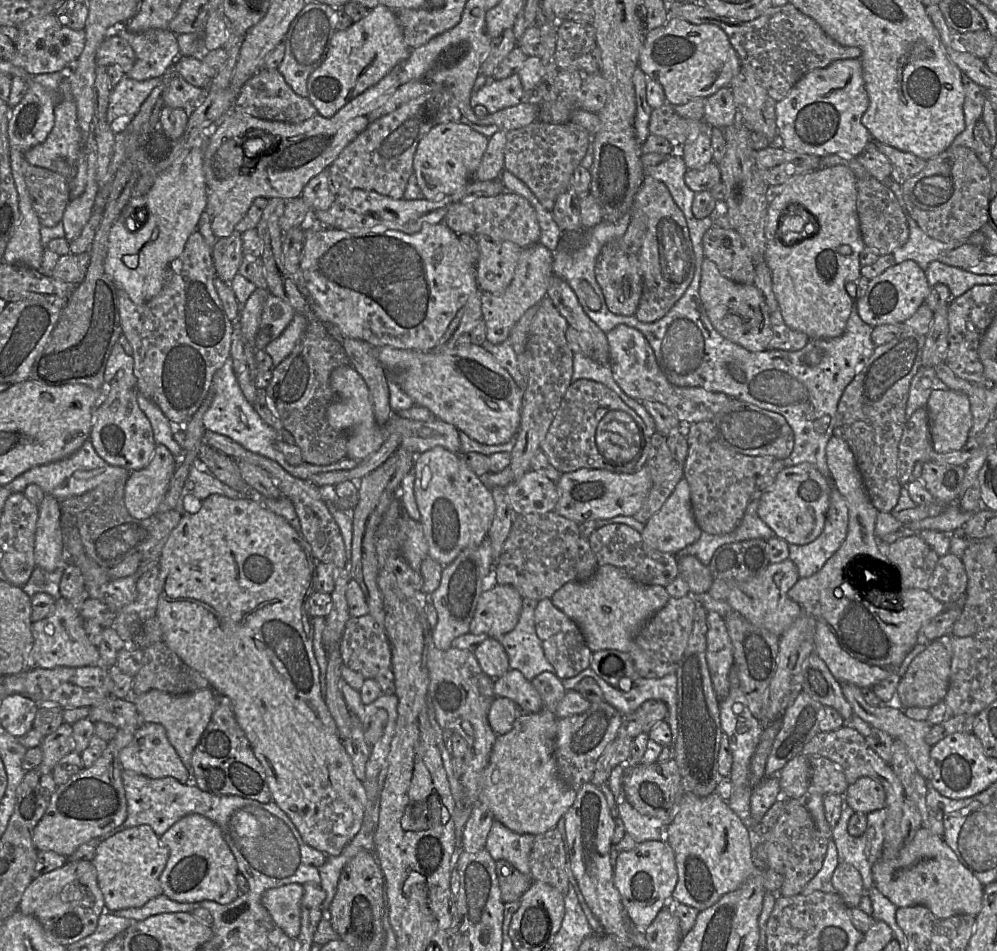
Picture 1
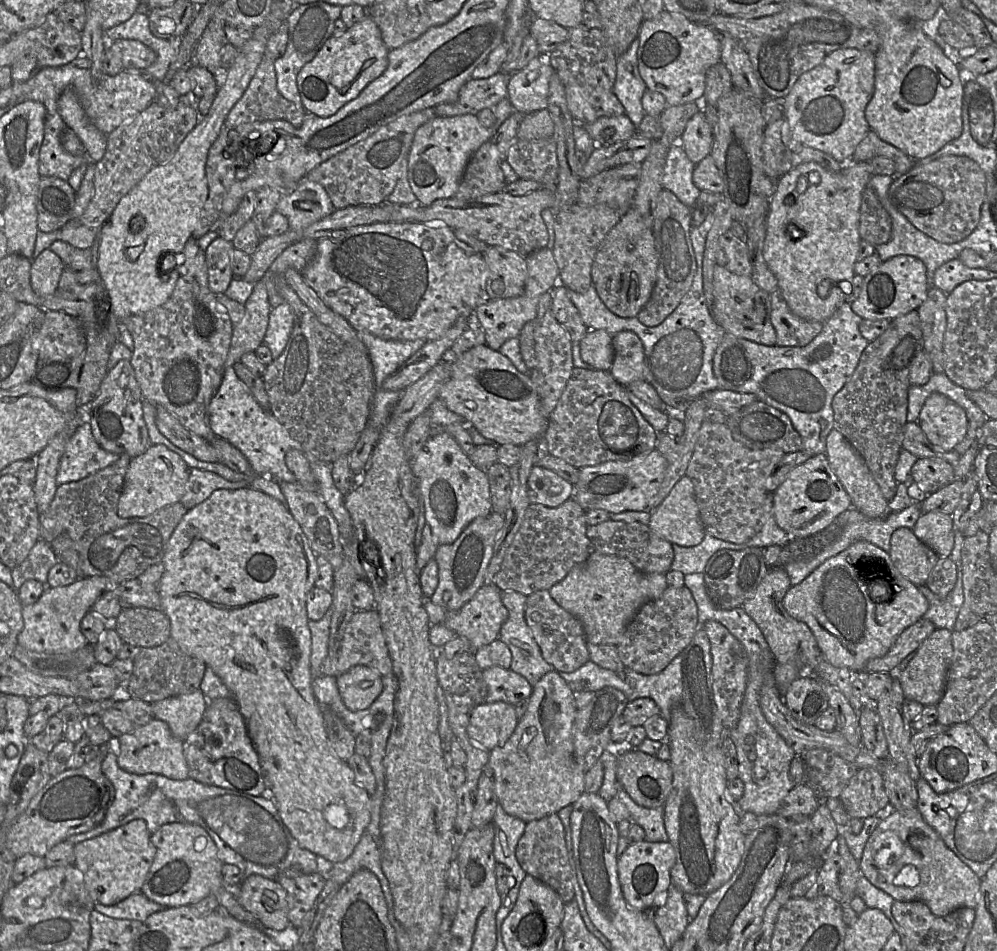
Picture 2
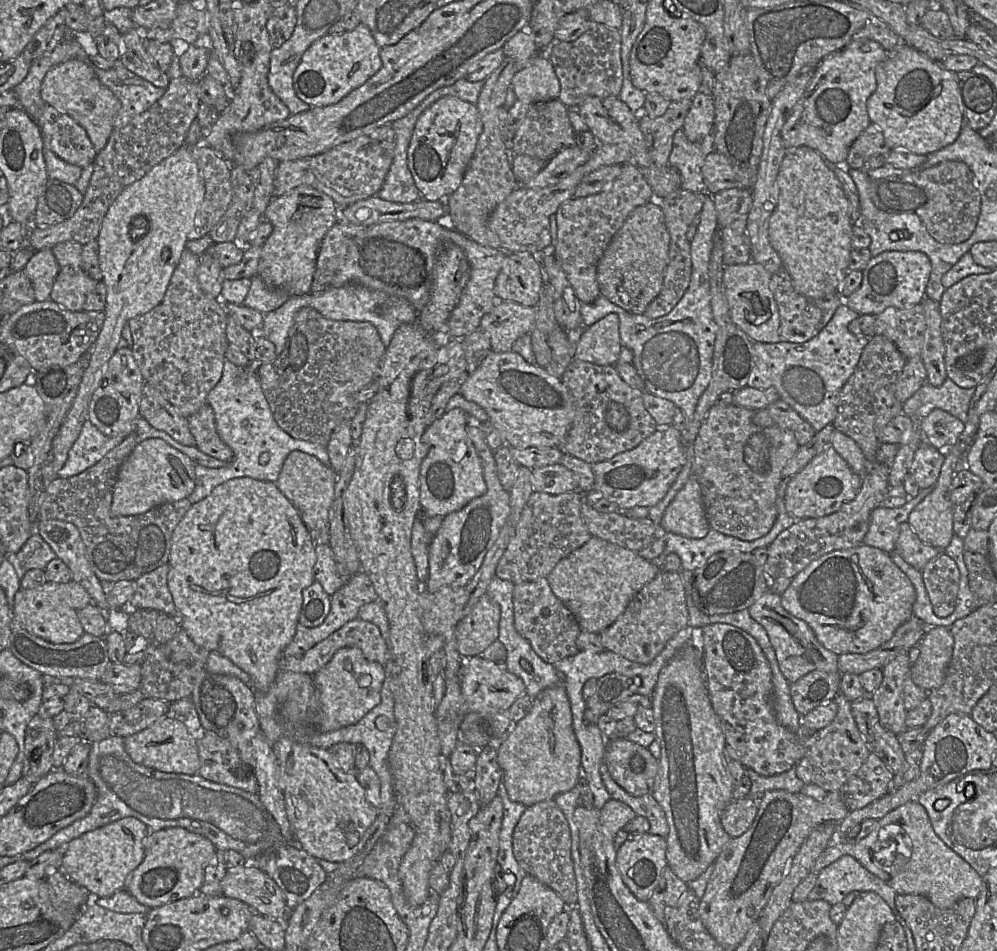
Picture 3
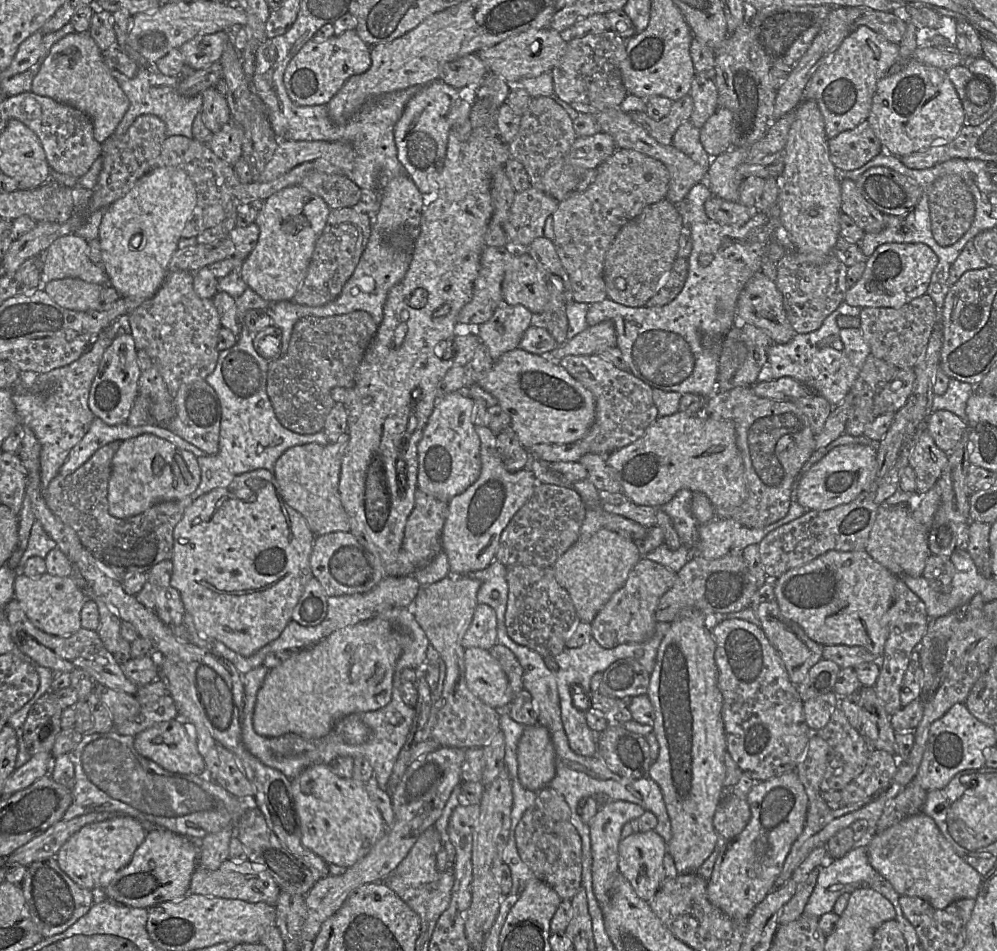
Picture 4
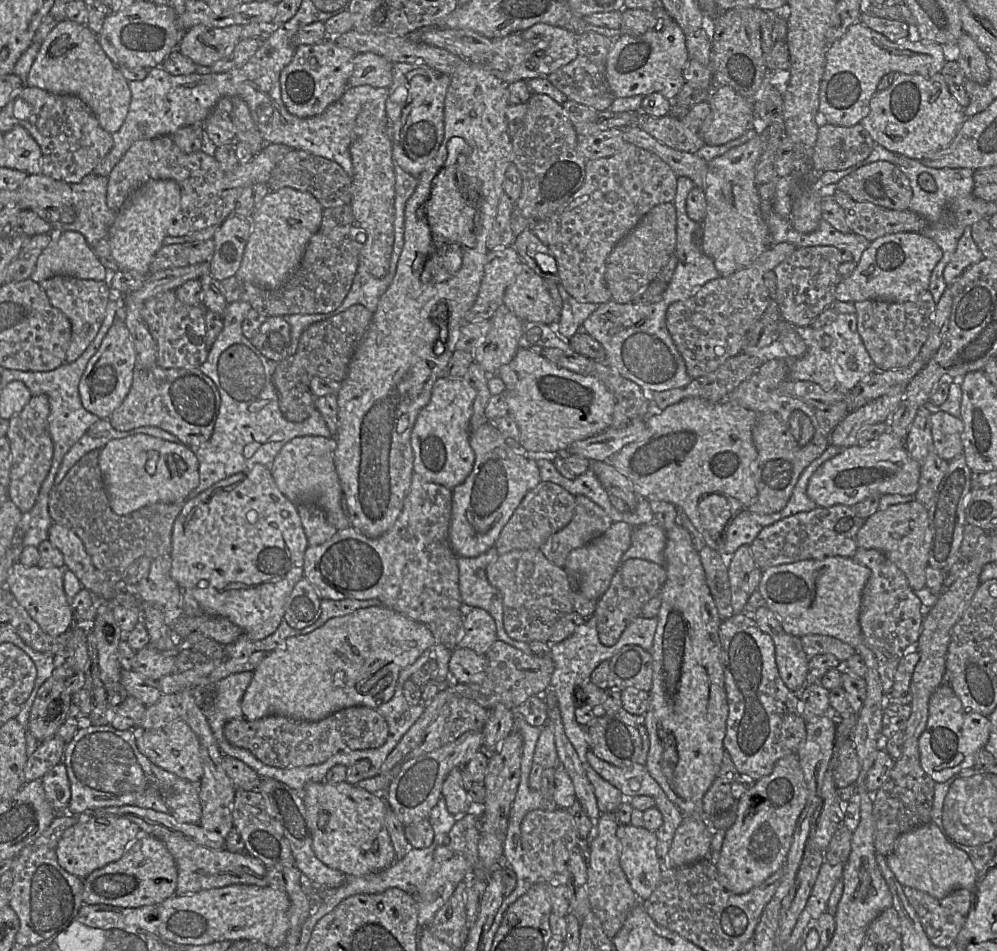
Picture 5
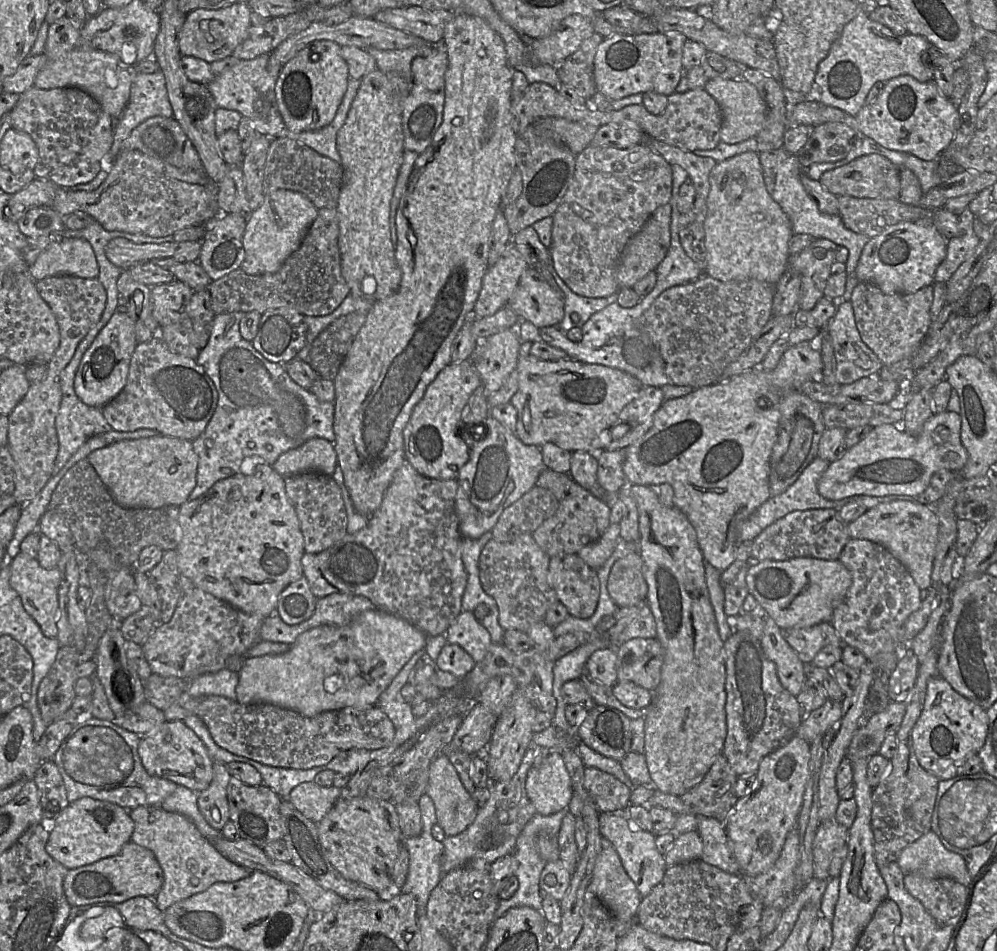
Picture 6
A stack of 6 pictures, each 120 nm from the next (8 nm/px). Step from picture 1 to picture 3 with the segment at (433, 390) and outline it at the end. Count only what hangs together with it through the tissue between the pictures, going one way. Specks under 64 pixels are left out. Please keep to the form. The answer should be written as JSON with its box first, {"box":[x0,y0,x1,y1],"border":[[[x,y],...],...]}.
{"box":[459,350,574,449],"border":[[[490,350],[476,370],[462,380],[459,393],[486,411],[503,444],[519,449],[559,447],[574,418],[573,400],[562,380],[552,375],[545,367],[528,363],[520,354],[513,351],[498,353]]]}

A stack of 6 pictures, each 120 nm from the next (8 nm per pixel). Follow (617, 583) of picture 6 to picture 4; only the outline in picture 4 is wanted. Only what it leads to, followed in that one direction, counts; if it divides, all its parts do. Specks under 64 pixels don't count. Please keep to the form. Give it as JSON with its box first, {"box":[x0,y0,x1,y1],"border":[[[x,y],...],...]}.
{"box":[591,558,676,648],"border":[[[641,558],[629,572],[624,585],[600,609],[591,622],[592,636],[603,648],[624,643],[642,643],[650,639],[657,621],[655,611],[660,598],[673,586],[676,573],[658,562]]]}

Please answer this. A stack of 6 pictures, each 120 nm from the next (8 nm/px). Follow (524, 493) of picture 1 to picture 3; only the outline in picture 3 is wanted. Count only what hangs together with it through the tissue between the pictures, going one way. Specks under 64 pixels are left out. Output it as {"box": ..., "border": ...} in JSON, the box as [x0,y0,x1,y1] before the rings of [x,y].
{"box":[532,464,578,495],"border":[[[561,464],[547,465],[532,470],[532,492],[545,492],[558,495],[578,491],[578,478]]]}

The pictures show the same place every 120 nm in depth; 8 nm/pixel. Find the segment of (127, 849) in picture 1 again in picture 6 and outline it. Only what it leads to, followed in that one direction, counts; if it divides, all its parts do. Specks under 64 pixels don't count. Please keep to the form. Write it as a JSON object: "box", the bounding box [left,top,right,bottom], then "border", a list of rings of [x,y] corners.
{"box":[45,797,134,869],"border":[[[83,797],[69,803],[51,822],[45,849],[67,869],[75,869],[118,854],[130,842],[134,828],[127,809],[112,802]]]}

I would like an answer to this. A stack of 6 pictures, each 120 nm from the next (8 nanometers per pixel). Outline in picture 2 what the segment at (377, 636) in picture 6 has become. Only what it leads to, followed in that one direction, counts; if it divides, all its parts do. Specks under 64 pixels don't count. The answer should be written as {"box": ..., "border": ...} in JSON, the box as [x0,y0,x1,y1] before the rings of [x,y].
{"box":[336,665,383,711],"border":[[[356,665],[336,677],[339,694],[351,711],[369,708],[383,690],[382,675],[365,665]]]}

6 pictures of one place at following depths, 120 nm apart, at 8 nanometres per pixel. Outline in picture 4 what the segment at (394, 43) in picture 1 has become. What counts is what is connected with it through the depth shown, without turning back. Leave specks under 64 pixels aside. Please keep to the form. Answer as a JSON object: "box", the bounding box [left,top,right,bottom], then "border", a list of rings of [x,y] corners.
{"box":[284,29,370,106],"border":[[[356,29],[326,40],[311,39],[291,59],[285,70],[284,84],[288,96],[300,106],[328,104],[351,76],[362,74],[370,68],[370,48],[358,36]]]}

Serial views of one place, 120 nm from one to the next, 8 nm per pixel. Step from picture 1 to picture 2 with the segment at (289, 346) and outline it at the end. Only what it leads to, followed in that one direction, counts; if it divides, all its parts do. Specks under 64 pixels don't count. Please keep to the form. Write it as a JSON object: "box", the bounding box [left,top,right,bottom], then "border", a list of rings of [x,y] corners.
{"box":[263,302,294,359],"border":[[[283,302],[269,313],[268,327],[263,344],[269,347],[273,359],[278,358],[284,351],[294,325],[292,307]]]}

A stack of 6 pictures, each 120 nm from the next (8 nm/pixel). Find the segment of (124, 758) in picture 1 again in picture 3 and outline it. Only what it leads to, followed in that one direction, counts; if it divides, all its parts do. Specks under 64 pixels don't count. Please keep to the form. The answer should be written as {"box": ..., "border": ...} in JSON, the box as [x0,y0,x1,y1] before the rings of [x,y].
{"box":[124,716,200,775],"border":[[[165,716],[148,728],[127,736],[124,740],[124,749],[139,765],[161,772],[196,775],[200,769],[197,740],[183,720]]]}

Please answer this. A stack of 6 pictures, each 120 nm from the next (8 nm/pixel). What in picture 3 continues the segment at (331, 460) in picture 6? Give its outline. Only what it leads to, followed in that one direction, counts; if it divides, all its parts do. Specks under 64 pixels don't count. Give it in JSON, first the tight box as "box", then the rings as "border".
{"box":[276,450,338,531],"border":[[[294,450],[286,457],[276,484],[296,507],[309,531],[325,527],[330,530],[329,514],[337,478],[338,473],[331,466],[323,464],[313,455]]]}

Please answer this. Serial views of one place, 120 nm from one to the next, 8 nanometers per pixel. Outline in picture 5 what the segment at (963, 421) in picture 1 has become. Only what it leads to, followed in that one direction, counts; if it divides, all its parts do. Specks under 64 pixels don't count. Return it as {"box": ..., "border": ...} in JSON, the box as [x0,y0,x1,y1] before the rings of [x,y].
{"box":[931,409,964,461],"border":[[[933,409],[931,415],[931,432],[936,453],[940,458],[951,461],[963,453],[961,435],[964,430],[964,423],[960,418]]]}

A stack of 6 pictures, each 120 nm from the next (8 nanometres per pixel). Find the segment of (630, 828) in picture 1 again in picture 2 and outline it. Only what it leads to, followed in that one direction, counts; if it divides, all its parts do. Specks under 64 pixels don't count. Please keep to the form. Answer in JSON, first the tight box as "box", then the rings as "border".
{"box":[616,789,668,841],"border":[[[618,789],[616,798],[627,807],[631,821],[644,829],[646,841],[668,841],[662,809],[650,809],[639,806],[623,789]]]}

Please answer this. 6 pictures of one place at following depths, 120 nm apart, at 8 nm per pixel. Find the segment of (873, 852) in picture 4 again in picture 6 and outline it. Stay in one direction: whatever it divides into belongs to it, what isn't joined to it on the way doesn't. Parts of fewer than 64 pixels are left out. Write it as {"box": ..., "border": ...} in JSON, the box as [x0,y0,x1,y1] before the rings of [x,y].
{"box":[897,830,973,886],"border":[[[932,830],[904,848],[897,862],[904,876],[918,873],[928,878],[951,878],[964,886],[973,880],[964,858],[947,850]]]}

